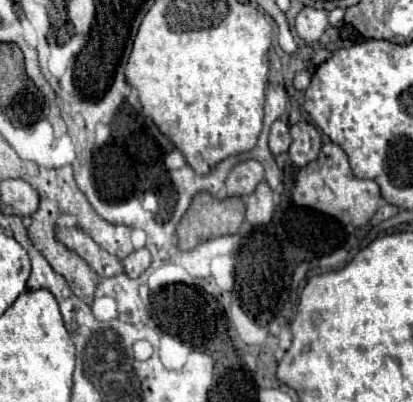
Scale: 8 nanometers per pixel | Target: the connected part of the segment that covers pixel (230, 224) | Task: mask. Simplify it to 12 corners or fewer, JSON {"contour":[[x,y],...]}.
{"contour":[[197,193],[177,225],[177,247],[235,235],[245,219],[237,197]]}

